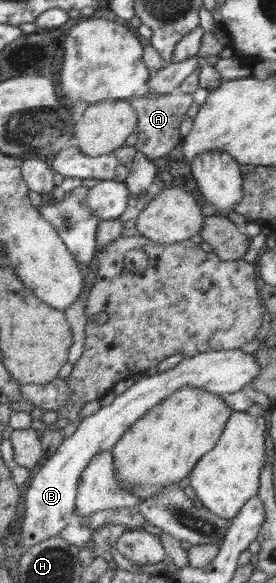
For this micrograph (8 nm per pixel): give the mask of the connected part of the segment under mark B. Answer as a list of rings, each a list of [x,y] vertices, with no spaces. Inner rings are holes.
[[[241,348],[197,353],[192,357],[184,357],[172,369],[140,378],[133,386],[116,396],[110,405],[101,406],[94,415],[78,421],[72,436],[62,440],[55,453],[40,466],[40,471],[30,480],[21,532],[24,551],[45,539],[58,536],[66,525],[76,522],[75,499],[82,471],[98,452],[111,451],[119,437],[149,409],[185,385],[220,395],[236,393],[254,380],[258,372],[259,363],[254,354],[246,353]]]

